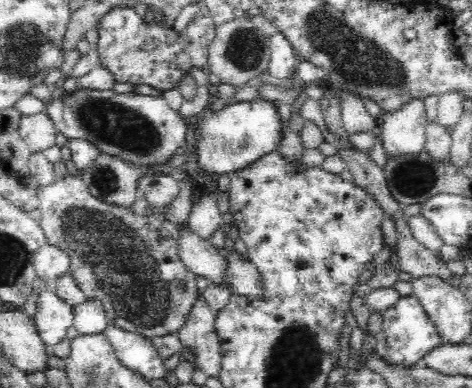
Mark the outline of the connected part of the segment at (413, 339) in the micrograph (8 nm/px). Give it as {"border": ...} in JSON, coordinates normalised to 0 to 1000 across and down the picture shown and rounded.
{"border":[[[875,760],[850,763],[843,776],[814,799],[809,843],[792,866],[794,902],[801,918],[835,938],[875,938],[892,920],[934,887],[922,838],[903,807],[888,771]]]}

